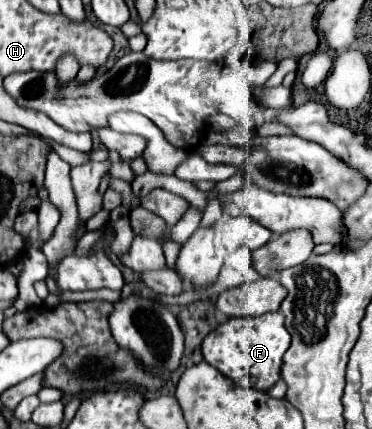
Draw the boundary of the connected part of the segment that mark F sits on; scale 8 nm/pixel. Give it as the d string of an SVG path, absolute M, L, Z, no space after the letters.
M268 312L254 318L230 318L212 330L202 342L202 354L210 366L220 370L226 378L262 392L280 380L282 356L288 348L290 334L284 328L284 318L280 312Z

